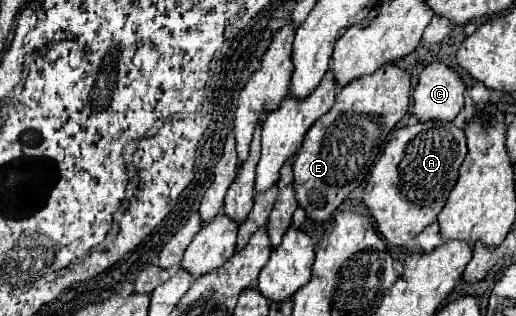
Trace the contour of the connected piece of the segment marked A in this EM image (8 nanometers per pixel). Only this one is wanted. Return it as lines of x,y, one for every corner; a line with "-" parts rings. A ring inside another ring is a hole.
415,123
391,133
383,155
375,163
363,201
377,221
377,231
385,241
405,247
415,235
431,225
457,183
459,167
467,155
463,129
445,127
445,123

